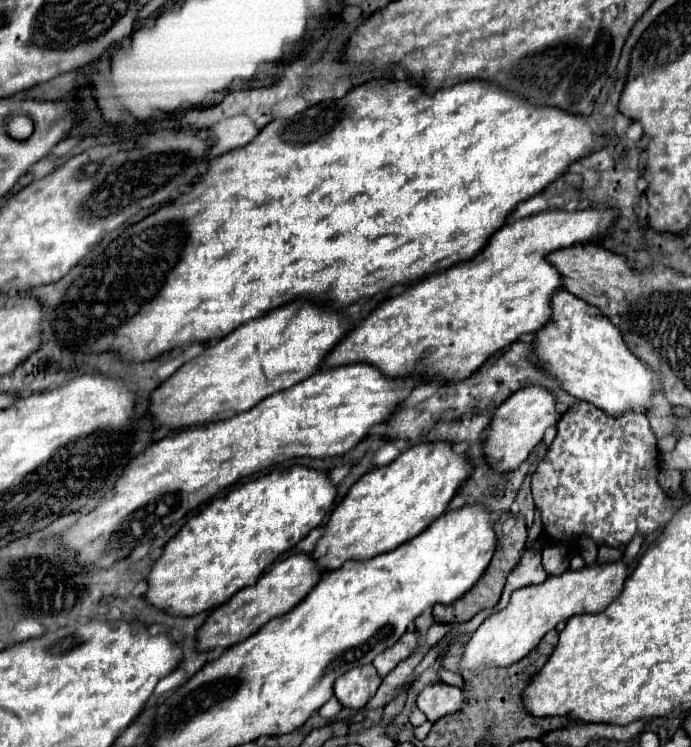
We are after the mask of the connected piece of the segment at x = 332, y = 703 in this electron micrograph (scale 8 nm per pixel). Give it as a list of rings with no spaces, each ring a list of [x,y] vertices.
[[[333,696],[328,702],[326,702],[319,710],[319,714],[326,718],[328,721],[331,721],[336,718],[338,713],[342,710],[342,705],[339,701]]]

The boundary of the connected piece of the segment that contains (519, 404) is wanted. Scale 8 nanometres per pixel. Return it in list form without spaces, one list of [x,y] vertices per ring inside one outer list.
[[[524,387],[516,391],[512,397],[508,397],[494,413],[488,437],[484,441],[484,453],[488,457],[488,463],[494,465],[498,471],[516,469],[530,451],[544,439],[544,431],[548,427],[554,427],[560,421],[562,413],[556,405],[556,397],[552,391],[544,387]]]

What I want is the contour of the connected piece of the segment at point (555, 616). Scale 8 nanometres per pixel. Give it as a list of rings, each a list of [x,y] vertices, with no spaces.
[[[616,561],[616,563],[606,563],[606,565],[592,565],[592,567],[584,567],[580,571],[566,571],[558,577],[548,577],[544,583],[540,585],[528,585],[522,587],[518,591],[512,593],[510,603],[498,611],[492,613],[474,633],[472,637],[466,641],[462,657],[460,657],[460,669],[458,675],[462,675],[464,671],[480,671],[486,667],[510,667],[514,663],[518,663],[520,659],[524,659],[532,649],[536,649],[536,645],[540,643],[540,639],[554,629],[560,621],[568,621],[574,615],[596,615],[602,613],[604,607],[608,607],[616,595],[620,595],[622,585],[626,581],[626,565],[624,561]]]

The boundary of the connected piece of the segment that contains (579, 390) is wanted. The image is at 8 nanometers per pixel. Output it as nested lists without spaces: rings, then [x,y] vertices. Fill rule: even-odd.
[[[566,289],[554,293],[552,309],[552,319],[536,333],[534,341],[534,357],[542,369],[552,373],[572,397],[596,405],[610,417],[620,417],[628,411],[650,411],[654,393],[662,391],[662,375],[628,349],[616,325],[594,305],[572,297]]]

